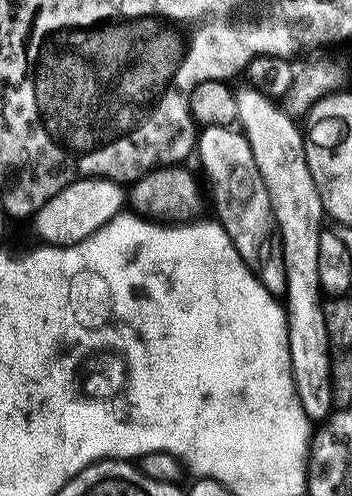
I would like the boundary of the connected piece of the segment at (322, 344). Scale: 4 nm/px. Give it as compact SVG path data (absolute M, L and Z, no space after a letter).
M252 85L242 86L236 90L236 122L250 144L250 152L254 152L254 164L258 164L262 180L266 180L266 192L270 192L276 227L280 229L282 260L286 268L288 368L294 376L302 412L309 423L320 424L334 410L330 336L324 323L324 302L318 280L318 236L326 226L322 196L318 196L314 176L310 176L310 164L306 164L304 130L296 127L295 120L280 107L283 105L267 98Z

